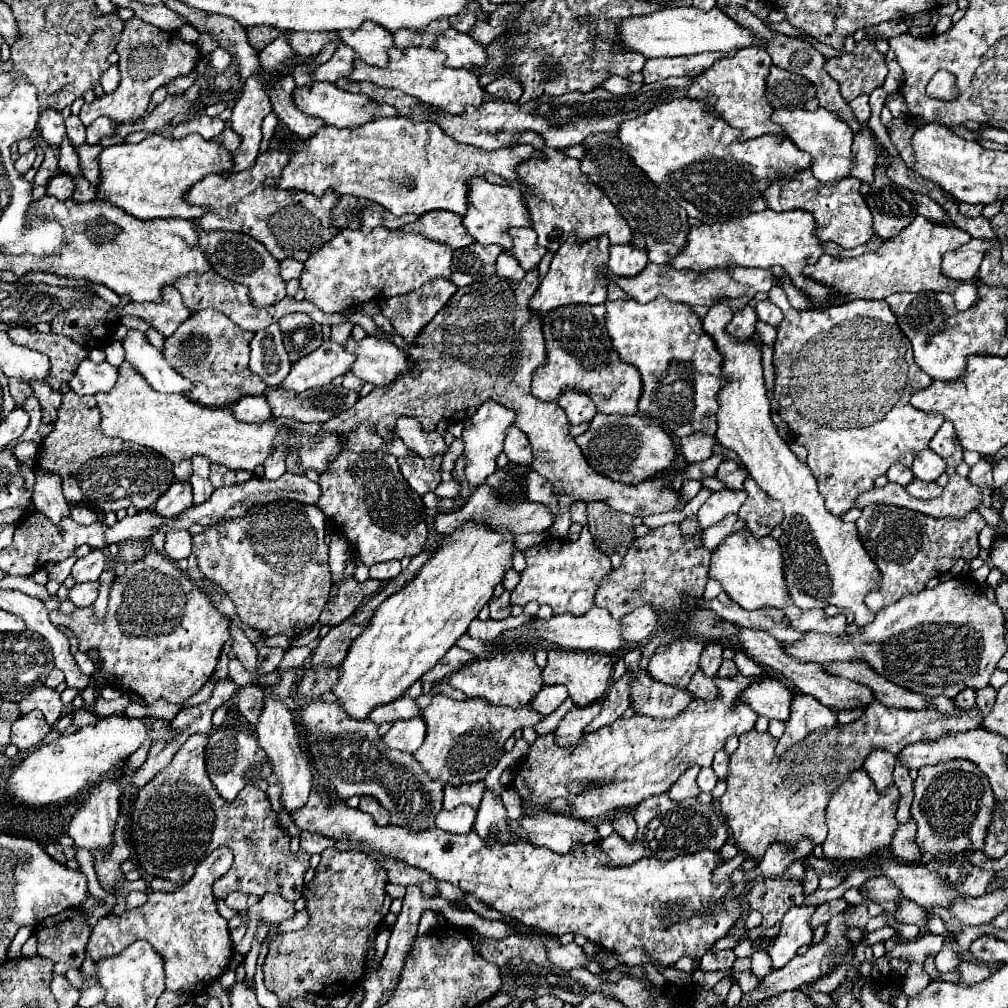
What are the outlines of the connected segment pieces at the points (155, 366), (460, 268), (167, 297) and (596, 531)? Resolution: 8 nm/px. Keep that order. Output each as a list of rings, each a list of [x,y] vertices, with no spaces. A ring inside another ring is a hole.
[[[130,328],[126,332],[126,336],[122,338],[122,346],[126,350],[126,362],[132,364],[132,368],[136,372],[140,372],[144,376],[144,380],[158,392],[176,392],[176,394],[184,394],[188,392],[190,384],[188,380],[184,380],[162,356],[160,350],[156,350],[148,338]]]
[[[474,242],[466,248],[454,250],[456,272],[452,272],[452,282],[456,286],[468,286],[472,282],[482,282],[496,274],[496,258],[502,254],[502,246],[484,246]]]
[[[168,288],[160,304],[130,302],[120,308],[120,316],[138,316],[140,320],[158,328],[158,332],[162,332],[164,336],[170,336],[184,320],[192,316],[192,310],[184,306],[182,296],[176,288]]]
[[[588,502],[586,514],[588,514],[588,528],[592,532],[594,544],[604,554],[624,556],[628,548],[632,548],[636,540],[632,516],[608,508],[608,504],[602,502]]]

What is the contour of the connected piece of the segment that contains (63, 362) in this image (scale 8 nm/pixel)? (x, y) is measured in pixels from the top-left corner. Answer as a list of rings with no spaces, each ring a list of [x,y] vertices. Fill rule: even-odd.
[[[24,326],[10,328],[8,336],[12,342],[28,346],[30,350],[42,352],[50,358],[50,370],[48,376],[42,378],[42,382],[48,384],[54,392],[60,392],[62,384],[68,384],[82,360],[88,358],[88,350],[84,348],[84,344],[76,344],[68,336],[30,332]]]

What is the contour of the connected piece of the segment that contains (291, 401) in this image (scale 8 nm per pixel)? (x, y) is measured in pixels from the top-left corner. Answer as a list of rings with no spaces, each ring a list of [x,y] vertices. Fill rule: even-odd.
[[[326,384],[324,388],[310,388],[306,392],[286,392],[284,388],[270,388],[264,398],[268,400],[268,406],[272,410],[272,416],[276,418],[290,418],[290,420],[298,420],[298,422],[326,422],[330,416],[336,416],[348,408],[354,406],[354,402],[358,400],[358,394],[352,390],[346,390],[342,386],[332,386]]]

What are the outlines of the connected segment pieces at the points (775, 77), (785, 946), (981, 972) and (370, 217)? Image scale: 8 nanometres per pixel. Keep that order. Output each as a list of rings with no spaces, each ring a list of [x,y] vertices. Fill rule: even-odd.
[[[780,66],[770,68],[766,84],[768,100],[774,104],[774,108],[780,110],[800,110],[808,100],[816,98],[816,86],[808,78],[800,74],[790,74]]]
[[[792,906],[786,912],[780,926],[780,934],[776,936],[776,942],[768,952],[768,956],[772,958],[772,966],[776,970],[786,966],[796,956],[796,950],[800,946],[812,942],[812,928],[810,928],[812,912],[814,906]]]
[[[963,961],[959,966],[959,985],[972,985],[992,975],[992,971],[984,965],[978,965],[970,961]]]
[[[342,196],[334,208],[334,224],[340,228],[360,228],[364,232],[370,232],[376,226],[400,228],[404,226],[404,220],[396,220],[394,214],[388,216],[388,210],[372,200]]]

